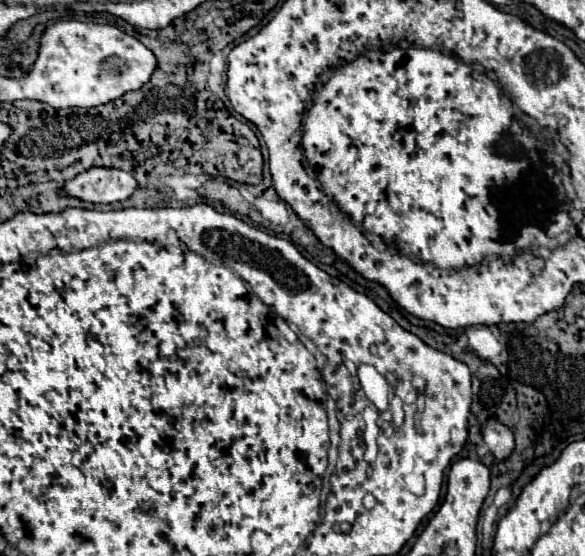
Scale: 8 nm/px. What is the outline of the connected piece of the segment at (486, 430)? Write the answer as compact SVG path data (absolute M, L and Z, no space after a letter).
M490 418L490 422L486 422L482 426L482 438L484 438L486 446L490 448L490 452L498 460L508 458L512 448L514 448L514 434L512 434L512 430L508 426L504 426L502 422L498 422L496 418Z

